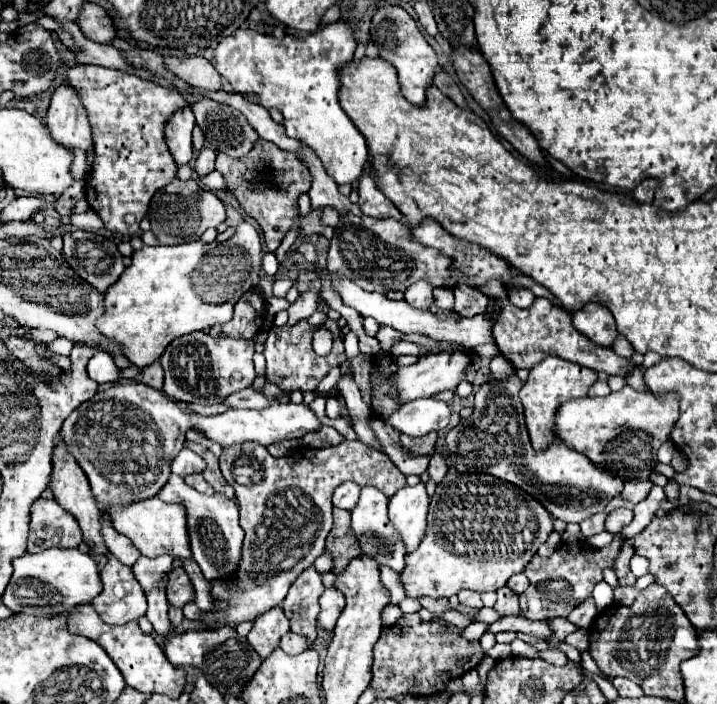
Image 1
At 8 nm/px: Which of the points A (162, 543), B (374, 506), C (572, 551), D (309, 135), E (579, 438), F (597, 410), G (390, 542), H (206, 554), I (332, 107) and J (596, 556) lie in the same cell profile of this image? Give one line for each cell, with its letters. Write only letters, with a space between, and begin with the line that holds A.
A
B G
C J
D I
E F
H

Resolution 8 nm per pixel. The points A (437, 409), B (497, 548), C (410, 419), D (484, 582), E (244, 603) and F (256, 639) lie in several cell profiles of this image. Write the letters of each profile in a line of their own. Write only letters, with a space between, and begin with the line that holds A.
A C
B D
E
F

